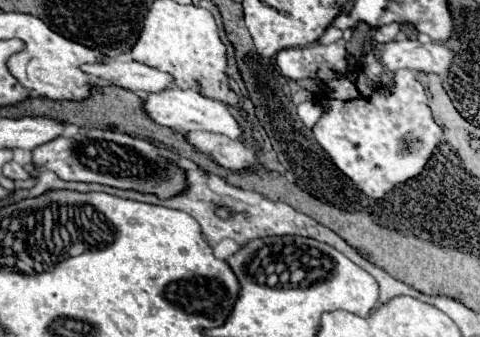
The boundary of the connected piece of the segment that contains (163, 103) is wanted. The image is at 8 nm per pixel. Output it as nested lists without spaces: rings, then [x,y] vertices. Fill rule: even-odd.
[[[171,87],[171,89],[163,89],[163,93],[147,93],[143,99],[143,111],[159,125],[175,129],[179,133],[185,131],[209,131],[209,133],[221,133],[227,135],[231,139],[241,139],[241,127],[239,121],[233,117],[233,113],[229,111],[227,105],[207,99],[203,97],[199,91],[195,89],[179,89],[179,87]]]

